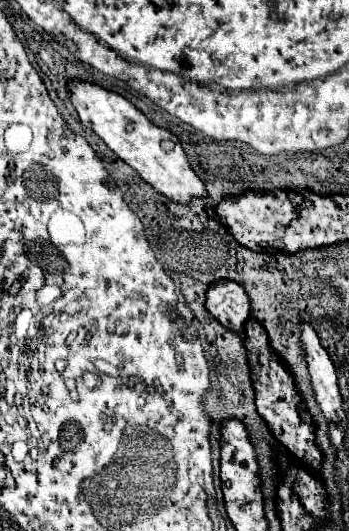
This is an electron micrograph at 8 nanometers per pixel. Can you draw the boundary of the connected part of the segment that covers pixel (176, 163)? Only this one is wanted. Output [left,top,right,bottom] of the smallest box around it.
[67,78,205,204]

